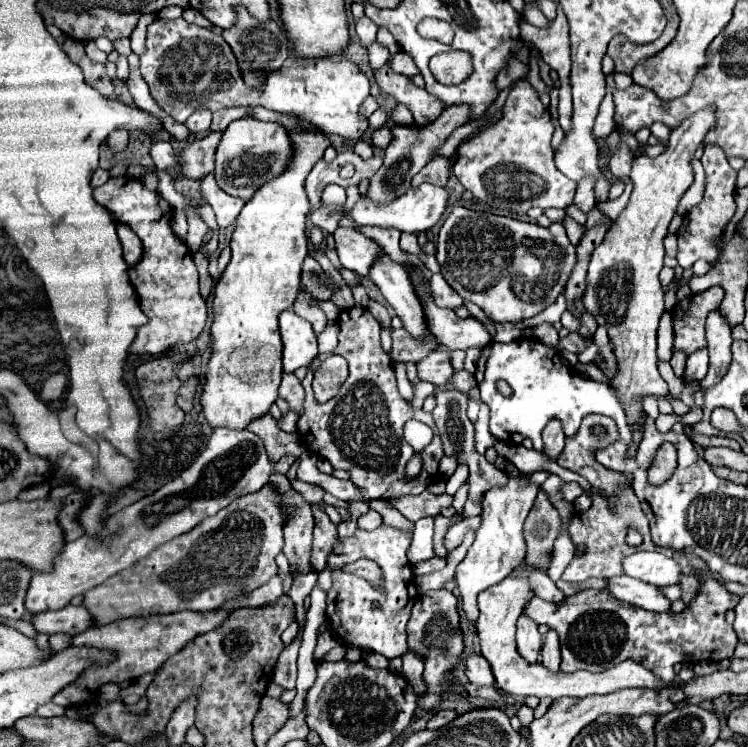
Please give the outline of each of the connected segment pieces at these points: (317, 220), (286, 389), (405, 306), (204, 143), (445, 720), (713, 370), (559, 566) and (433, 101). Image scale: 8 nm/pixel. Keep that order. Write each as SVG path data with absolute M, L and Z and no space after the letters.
M319 206L309 214L309 222L313 226L319 226L331 234L339 228L339 220L341 220L341 216L335 216L335 212L327 212L327 206Z
M283 374L283 382L279 386L279 396L289 402L289 408L293 412L299 412L303 408L303 386L295 374Z
M383 256L371 268L369 278L377 284L385 300L395 308L395 314L403 322L403 328L413 338L419 338L419 342L423 342L427 338L425 314L411 284L409 272L401 264L393 262L389 256Z
M211 132L205 138L197 138L187 142L181 152L181 170L185 170L187 178L203 178L213 174L215 168L215 150L219 144L221 132Z
M441 710L441 712L437 712L429 722L427 722L427 728L429 730L435 730L435 728L441 728L441 726L445 726L445 724L449 724L453 718L455 718L457 714L455 712L449 712L449 710Z
M719 310L711 312L707 318L707 350L709 350L709 372L701 382L701 388L715 386L721 376L727 374L731 364L731 328Z
M561 528L557 540L555 540L555 548L553 548L553 555L551 561L551 568L549 568L549 576L551 580L559 580L567 568L567 564L571 562L573 558L573 552L575 552L575 544L571 542L571 536L565 528Z
M389 62L373 70L373 74L375 74L375 82L385 94L393 96L399 104L409 106L409 110L415 116L415 122L433 122L443 112L443 106L435 96L429 96L425 88L417 88L411 82L411 78L393 72Z

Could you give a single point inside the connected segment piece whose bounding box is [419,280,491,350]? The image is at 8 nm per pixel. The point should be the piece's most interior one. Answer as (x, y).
(454, 333)

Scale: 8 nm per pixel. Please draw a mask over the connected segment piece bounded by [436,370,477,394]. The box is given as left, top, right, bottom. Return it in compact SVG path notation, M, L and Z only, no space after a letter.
M465 370L457 371L453 377L443 386L437 387L437 390L449 390L456 389L465 394L473 387L477 385L474 375L468 373Z

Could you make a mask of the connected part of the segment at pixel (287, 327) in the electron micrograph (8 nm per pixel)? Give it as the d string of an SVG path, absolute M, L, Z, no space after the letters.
M285 310L279 316L279 328L283 338L283 370L295 372L301 366L309 366L319 354L317 336L311 324L307 324L307 320L297 316L293 310Z

